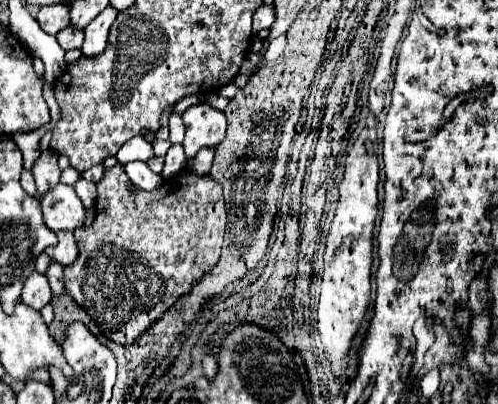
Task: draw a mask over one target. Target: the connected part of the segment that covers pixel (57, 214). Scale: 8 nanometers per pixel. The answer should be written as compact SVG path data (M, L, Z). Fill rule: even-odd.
M58 183L50 193L46 193L46 197L40 197L40 201L44 221L54 233L74 231L84 225L86 209L74 193L74 187Z

